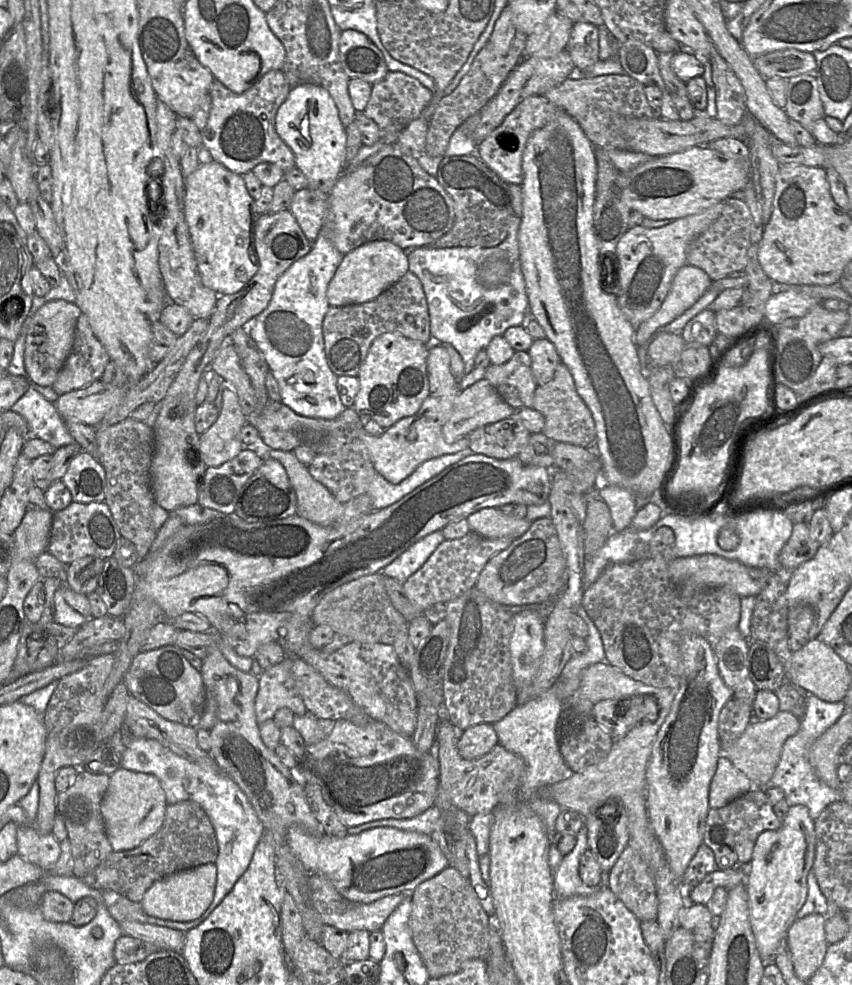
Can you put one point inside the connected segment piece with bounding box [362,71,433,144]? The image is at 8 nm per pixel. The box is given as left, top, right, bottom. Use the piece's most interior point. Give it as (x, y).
(398, 99)

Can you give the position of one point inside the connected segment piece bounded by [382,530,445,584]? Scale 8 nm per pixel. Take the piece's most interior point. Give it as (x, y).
(412, 559)

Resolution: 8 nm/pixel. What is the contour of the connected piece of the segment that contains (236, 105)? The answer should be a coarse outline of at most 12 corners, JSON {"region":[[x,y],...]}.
{"region":[[268,71],[240,94],[214,79],[201,131],[240,175],[294,155],[275,129],[291,86]]}

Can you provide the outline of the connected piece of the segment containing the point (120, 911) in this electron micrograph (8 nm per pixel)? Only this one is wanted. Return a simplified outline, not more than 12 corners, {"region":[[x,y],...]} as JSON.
{"region":[[114,890],[101,893],[118,923],[137,921],[187,932],[214,911],[195,920],[172,921],[148,915],[140,902]]}

